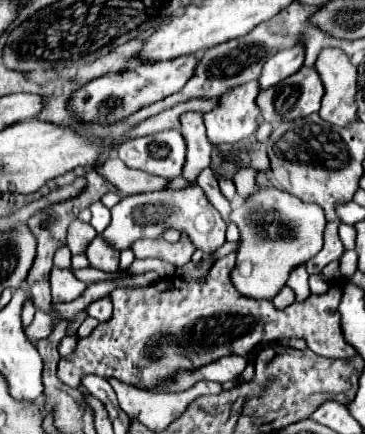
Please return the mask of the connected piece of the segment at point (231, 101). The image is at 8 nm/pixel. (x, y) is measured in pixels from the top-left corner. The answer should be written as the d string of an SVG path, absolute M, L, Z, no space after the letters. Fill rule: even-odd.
M248 81L242 83L238 87L228 89L226 93L222 93L218 97L218 107L214 107L212 111L204 113L204 125L208 131L208 139L216 145L236 145L238 147L251 147L253 149L263 146L255 142L255 133L258 129L258 119L260 119L260 107L256 105L256 97L258 97L258 81Z

